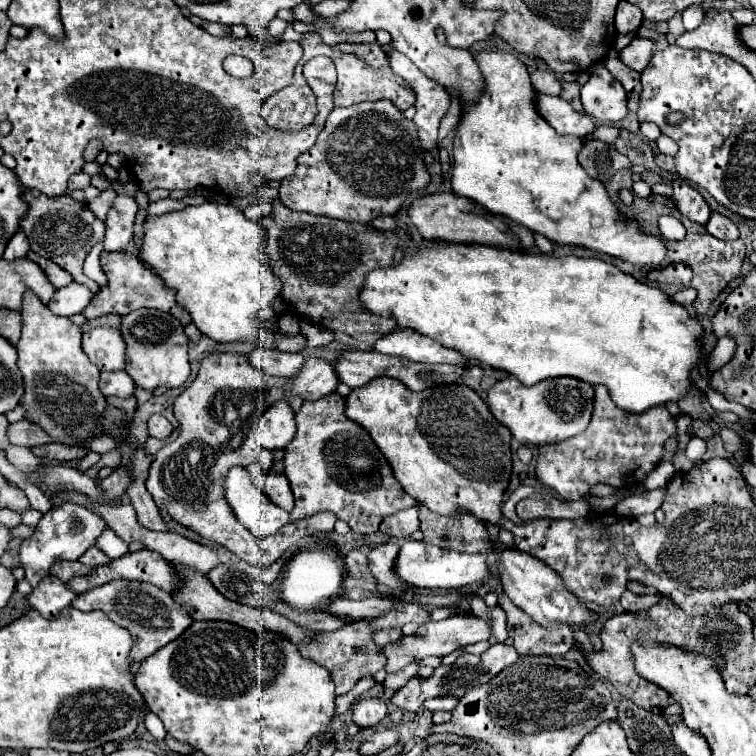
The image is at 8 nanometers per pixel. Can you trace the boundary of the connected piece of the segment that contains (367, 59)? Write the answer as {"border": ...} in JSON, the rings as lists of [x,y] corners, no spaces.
{"border":[[[341,44],[339,56],[337,56],[337,90],[333,94],[335,106],[353,106],[359,102],[373,102],[373,100],[391,100],[397,104],[397,108],[407,110],[409,106],[415,104],[415,92],[409,88],[401,76],[397,76],[389,64],[387,64],[387,54],[379,48],[379,44]]]}

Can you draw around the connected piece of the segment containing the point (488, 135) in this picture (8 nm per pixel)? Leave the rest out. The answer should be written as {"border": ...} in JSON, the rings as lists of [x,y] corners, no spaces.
{"border":[[[481,50],[473,54],[477,60],[487,86],[481,100],[465,108],[461,124],[455,136],[453,148],[453,192],[475,200],[493,214],[509,216],[513,222],[529,228],[531,232],[543,234],[555,244],[571,244],[591,248],[613,258],[621,258],[633,266],[641,268],[659,268],[665,260],[667,246],[661,236],[645,234],[637,220],[625,218],[619,206],[609,198],[605,186],[591,178],[579,164],[577,154],[583,148],[583,140],[577,136],[557,134],[533,106],[533,86],[527,74],[527,68],[509,52]]]}

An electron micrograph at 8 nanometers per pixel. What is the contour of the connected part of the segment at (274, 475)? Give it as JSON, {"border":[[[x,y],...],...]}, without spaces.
{"border":[[[283,460],[273,462],[267,482],[265,482],[265,490],[275,504],[279,504],[283,510],[289,512],[289,510],[293,510],[293,492],[289,488],[289,480],[281,468],[283,468]]]}

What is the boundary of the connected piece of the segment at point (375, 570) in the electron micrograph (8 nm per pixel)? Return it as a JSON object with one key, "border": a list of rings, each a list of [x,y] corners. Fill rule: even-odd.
{"border":[[[387,542],[387,544],[379,544],[377,548],[373,548],[367,554],[369,560],[369,570],[371,574],[377,578],[377,582],[387,584],[391,588],[407,588],[407,584],[403,584],[395,574],[393,574],[393,562],[397,556],[399,544],[395,542]]]}

